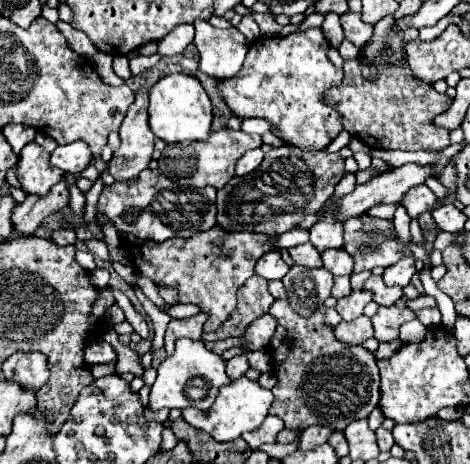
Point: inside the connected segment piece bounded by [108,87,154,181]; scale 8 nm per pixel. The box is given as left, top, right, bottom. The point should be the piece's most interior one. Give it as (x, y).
(137, 138)

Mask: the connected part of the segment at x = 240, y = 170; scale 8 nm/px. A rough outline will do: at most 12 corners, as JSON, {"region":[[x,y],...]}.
{"region":[[252,149],[238,159],[236,175],[252,173],[264,157],[262,149]]}

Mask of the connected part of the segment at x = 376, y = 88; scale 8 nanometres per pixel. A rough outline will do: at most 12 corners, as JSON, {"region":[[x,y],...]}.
{"region":[[384,17],[328,101],[344,129],[382,149],[442,149],[432,119],[450,97],[412,77]]}

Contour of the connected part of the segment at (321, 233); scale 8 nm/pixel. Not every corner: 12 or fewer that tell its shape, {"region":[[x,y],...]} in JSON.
{"region":[[328,213],[310,229],[310,243],[322,253],[344,245],[344,223]]}

